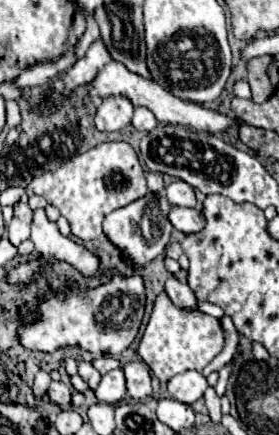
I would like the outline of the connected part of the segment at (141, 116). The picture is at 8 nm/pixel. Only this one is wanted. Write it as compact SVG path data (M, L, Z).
M137 107L131 123L133 123L133 127L135 127L137 131L147 133L147 131L153 131L153 129L157 127L159 121L155 119L155 115L153 115L149 109L145 109L145 107Z

